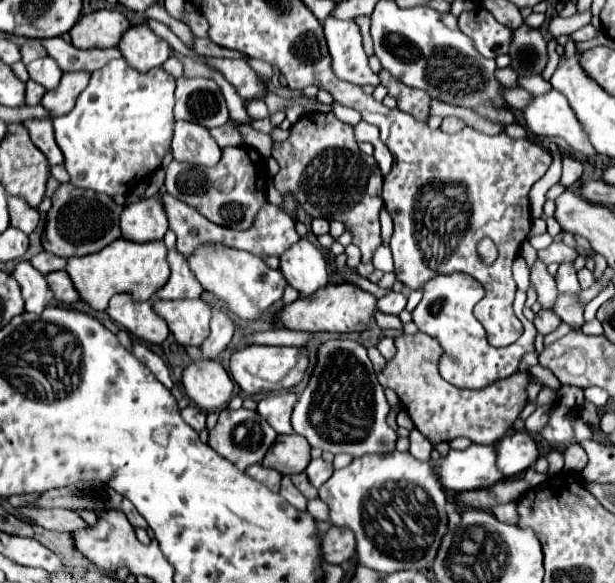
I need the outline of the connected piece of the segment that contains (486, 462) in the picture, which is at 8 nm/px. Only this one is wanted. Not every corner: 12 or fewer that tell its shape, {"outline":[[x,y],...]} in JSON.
{"outline":[[495,447],[449,449],[429,461],[449,491],[491,487]]}

